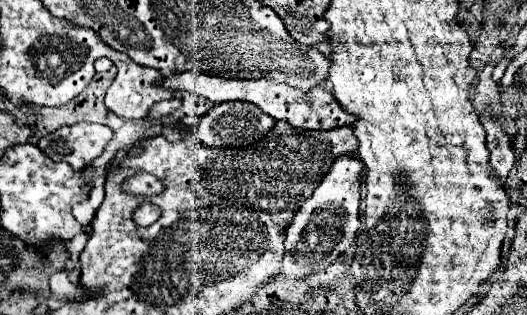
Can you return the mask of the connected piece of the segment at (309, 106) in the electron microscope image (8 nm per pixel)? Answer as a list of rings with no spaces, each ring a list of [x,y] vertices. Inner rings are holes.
[[[186,71],[186,73],[174,73],[170,77],[166,77],[164,87],[172,87],[178,91],[190,91],[196,95],[202,95],[214,103],[222,103],[222,101],[248,101],[254,103],[256,107],[260,107],[264,113],[268,113],[274,119],[284,119],[288,121],[292,127],[298,129],[336,129],[336,127],[344,127],[344,125],[354,125],[356,117],[346,113],[340,103],[336,101],[336,97],[326,91],[324,87],[316,85],[312,87],[308,93],[302,93],[286,83],[274,83],[268,79],[256,79],[256,81],[244,81],[244,79],[224,79],[224,77],[210,77],[198,71]]]

